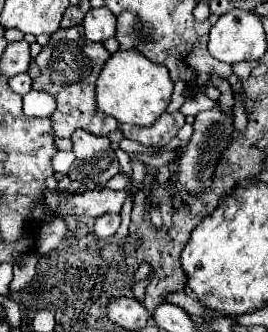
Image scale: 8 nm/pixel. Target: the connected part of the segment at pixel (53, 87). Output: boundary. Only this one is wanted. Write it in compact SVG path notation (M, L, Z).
M69 27L59 29L51 35L49 43L41 49L41 53L35 57L35 61L41 67L41 77L35 79L33 89L47 91L55 97L57 109L51 115L53 119L53 131L59 137L71 137L75 129L85 129L93 135L107 135L117 129L117 121L113 117L101 113L97 109L95 101L95 83L97 77L109 59L109 51L103 47L103 43L93 43L85 39L81 27Z

